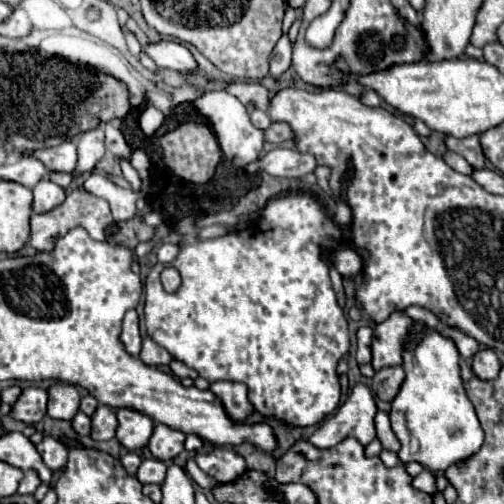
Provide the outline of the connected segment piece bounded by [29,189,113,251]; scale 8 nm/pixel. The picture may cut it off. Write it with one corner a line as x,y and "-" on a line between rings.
73,189
67,199
57,205
53,211
49,213
33,213
31,215
31,235
29,235
29,243
37,249
37,251
51,251
53,245
55,245
55,239
65,235
69,229
73,227
85,227
87,233
97,239
97,241
103,241
107,237
107,231
109,227
113,225
113,217
111,217
111,209
109,209
109,203
101,197
95,197
91,193
87,193
85,189

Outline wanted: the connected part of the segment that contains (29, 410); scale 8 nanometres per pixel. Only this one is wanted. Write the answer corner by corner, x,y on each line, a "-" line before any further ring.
29,387
23,391
23,395
19,397
19,401
13,405
11,417
23,421
25,425
33,425
37,421
41,421
47,413
47,391
39,389
39,387

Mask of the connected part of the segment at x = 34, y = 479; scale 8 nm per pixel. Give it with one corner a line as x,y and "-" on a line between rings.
29,469
29,471
25,471
25,479
19,483
17,493
19,495
33,495
39,485
41,485
39,473
35,473
35,469

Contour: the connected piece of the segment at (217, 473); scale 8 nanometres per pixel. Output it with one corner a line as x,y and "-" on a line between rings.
215,447
211,453
197,453
195,463
219,483
231,483
247,469
245,459
227,447

